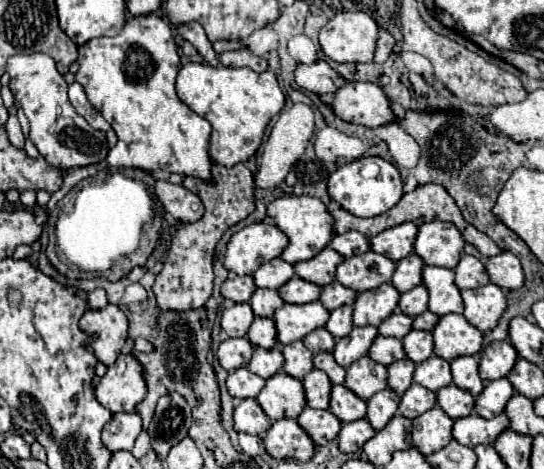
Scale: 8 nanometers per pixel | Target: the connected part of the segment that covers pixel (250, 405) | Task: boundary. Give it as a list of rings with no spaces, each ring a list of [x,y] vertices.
[[[242,399],[234,409],[234,429],[264,437],[264,433],[270,429],[270,419],[264,415],[262,407],[258,407],[256,399]]]

